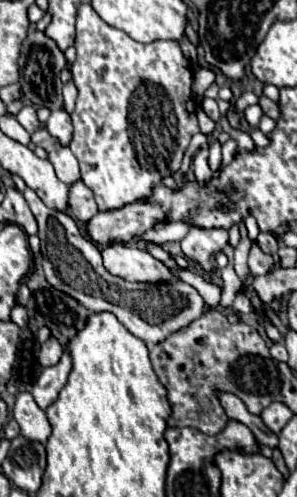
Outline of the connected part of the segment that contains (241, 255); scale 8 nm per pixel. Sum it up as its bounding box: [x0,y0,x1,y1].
[235,223,251,277]

